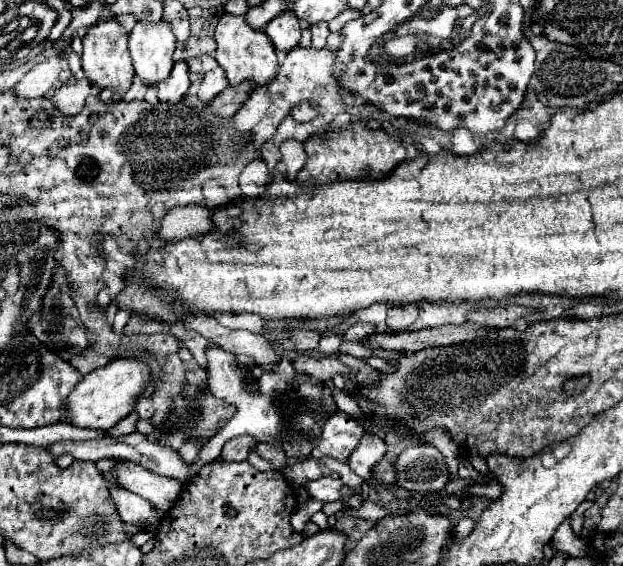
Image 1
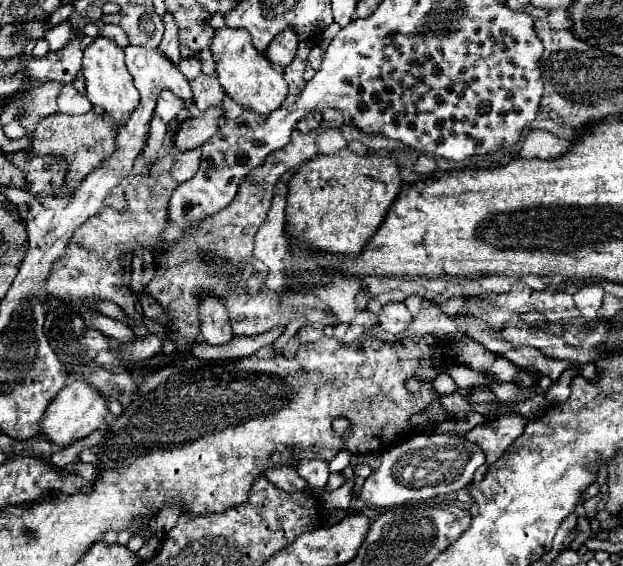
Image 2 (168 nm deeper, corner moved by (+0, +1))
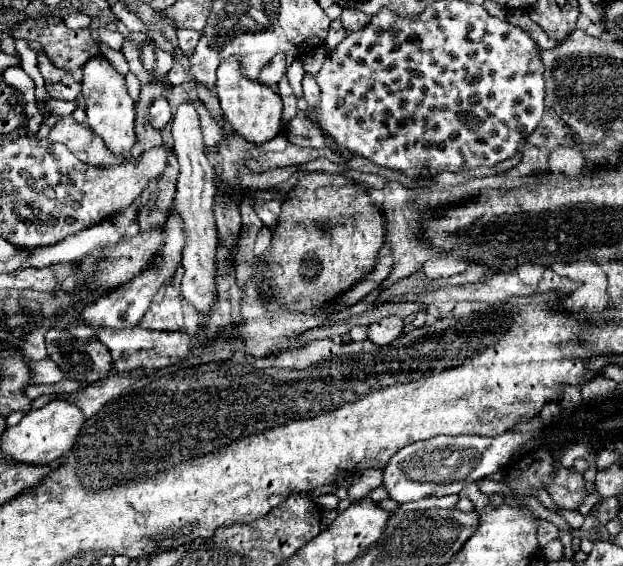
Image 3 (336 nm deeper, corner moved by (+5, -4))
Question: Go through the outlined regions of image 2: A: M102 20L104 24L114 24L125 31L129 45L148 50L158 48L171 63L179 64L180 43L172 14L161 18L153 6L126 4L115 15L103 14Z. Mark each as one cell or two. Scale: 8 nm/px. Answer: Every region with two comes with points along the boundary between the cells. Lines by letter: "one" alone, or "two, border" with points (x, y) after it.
A: two, border (162, 18), (163, 34), (157, 45), (158, 47)

